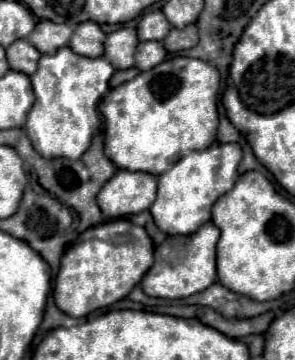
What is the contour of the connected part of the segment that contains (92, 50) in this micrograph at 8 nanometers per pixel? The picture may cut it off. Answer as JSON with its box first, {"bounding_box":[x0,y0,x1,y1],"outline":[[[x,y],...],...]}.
{"bounding_box":[69,21,105,57],"outline":[[[85,21],[75,27],[69,47],[83,57],[101,57],[103,43],[105,43],[105,33],[101,31],[101,27],[93,21]]]}

